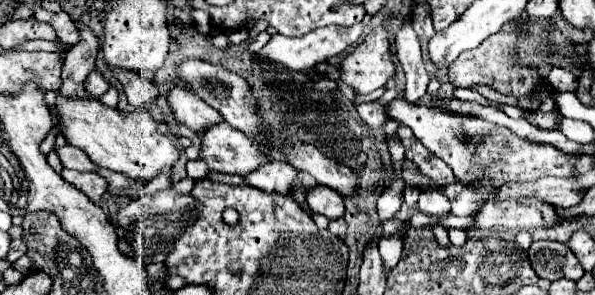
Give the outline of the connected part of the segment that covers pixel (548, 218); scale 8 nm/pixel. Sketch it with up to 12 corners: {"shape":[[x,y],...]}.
{"shape":[[536,198],[486,202],[472,228],[550,228],[554,208]]}

